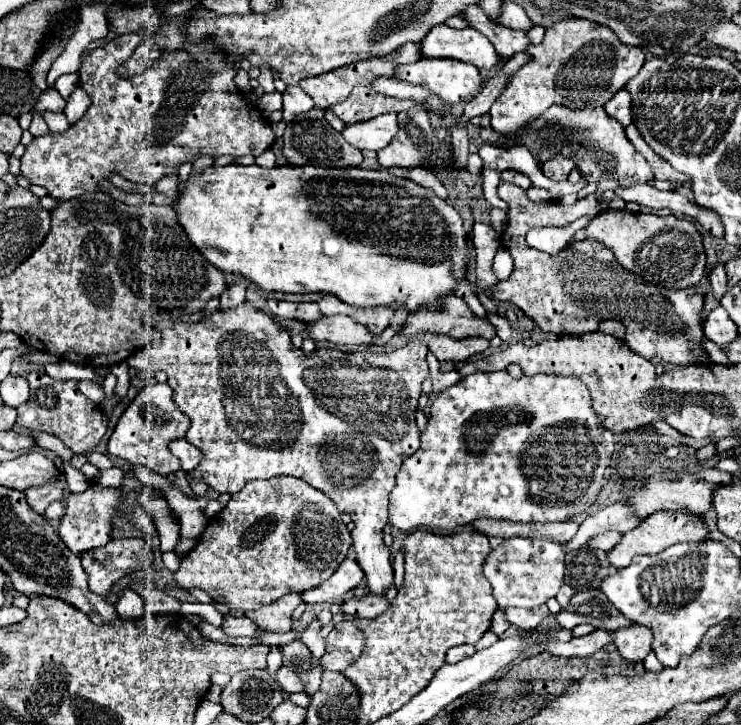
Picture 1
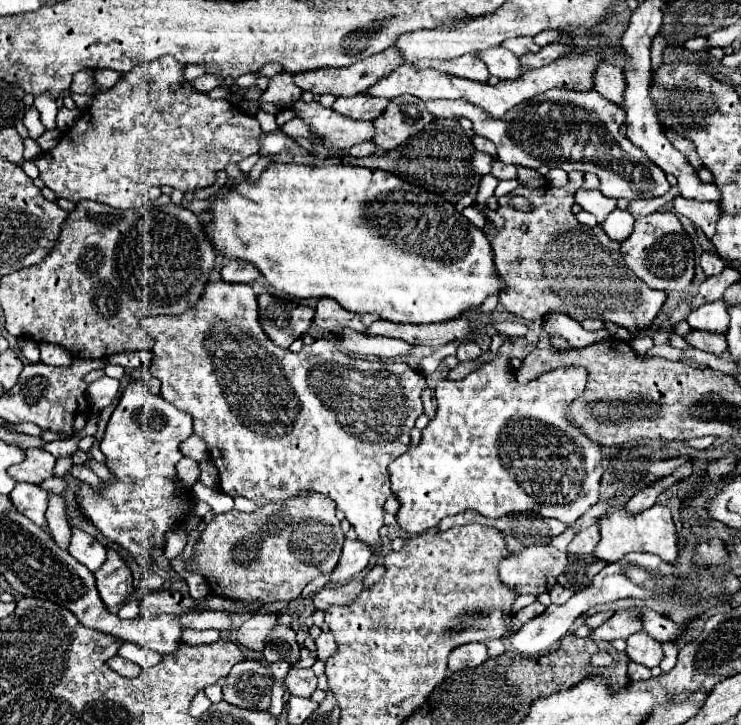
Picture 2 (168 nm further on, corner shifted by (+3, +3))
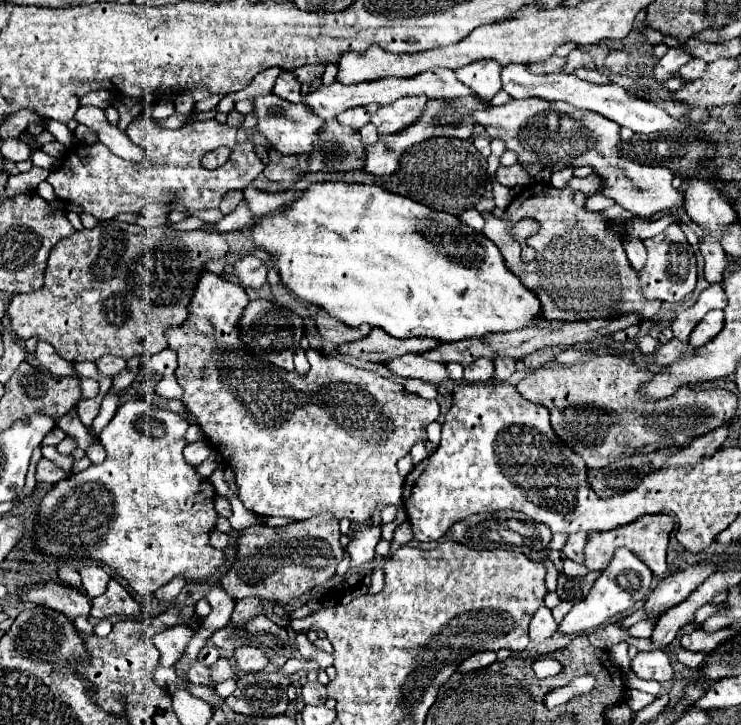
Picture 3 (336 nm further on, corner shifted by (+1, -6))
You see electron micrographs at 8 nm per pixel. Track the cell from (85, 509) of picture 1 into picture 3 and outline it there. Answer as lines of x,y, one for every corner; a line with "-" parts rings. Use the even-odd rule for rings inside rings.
84,567
80,571
82,575
82,585
84,585
84,591
94,599
94,597
100,597
104,591
106,591
106,585
110,581
110,575
102,569
102,567

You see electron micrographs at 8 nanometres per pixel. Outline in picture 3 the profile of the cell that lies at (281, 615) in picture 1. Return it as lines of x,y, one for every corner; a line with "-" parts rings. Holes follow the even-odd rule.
240,647
234,651
232,659
244,673
256,673
268,665
268,658
256,647

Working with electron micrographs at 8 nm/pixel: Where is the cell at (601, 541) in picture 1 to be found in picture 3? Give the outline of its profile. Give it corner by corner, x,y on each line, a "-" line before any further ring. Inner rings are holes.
584,533
568,535
568,541
566,541
562,553
564,553
568,559
576,561
576,563
584,563
584,545
586,545
586,537
588,537
588,535
584,535

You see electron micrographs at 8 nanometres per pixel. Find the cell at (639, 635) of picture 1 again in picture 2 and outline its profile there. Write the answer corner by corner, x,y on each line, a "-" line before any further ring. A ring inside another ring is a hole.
636,632
626,638
626,654
632,662
642,664
646,668
654,668
662,660
662,650
658,640
650,638
646,632

